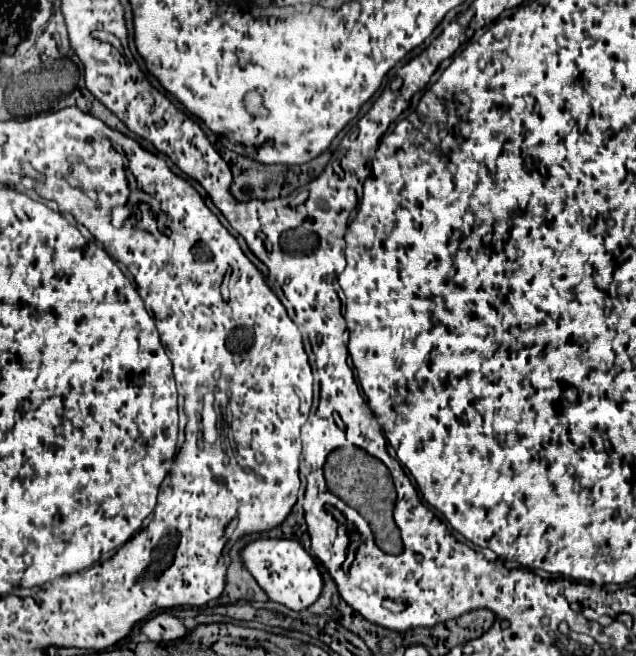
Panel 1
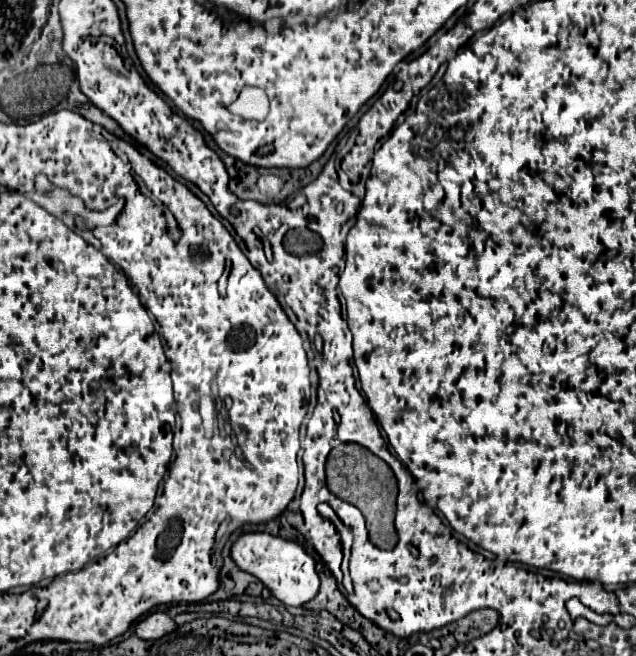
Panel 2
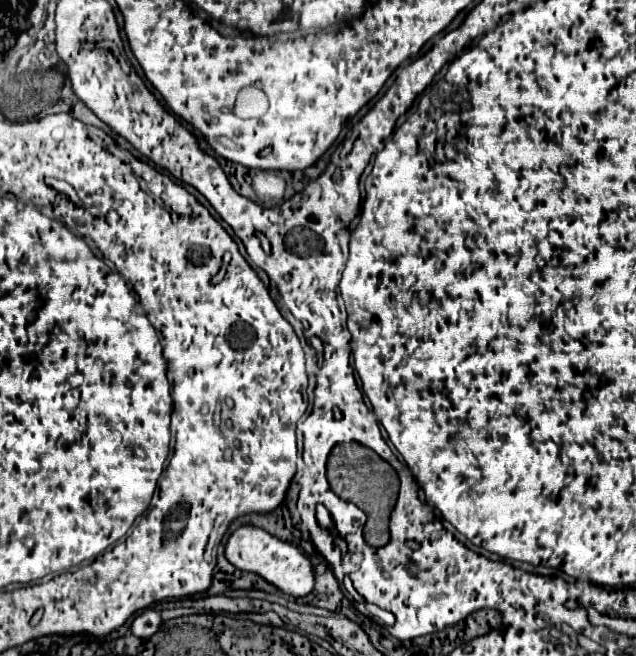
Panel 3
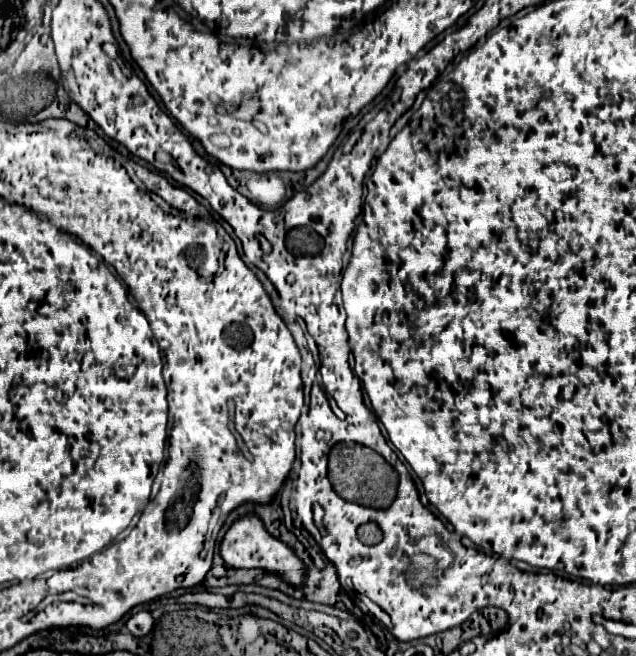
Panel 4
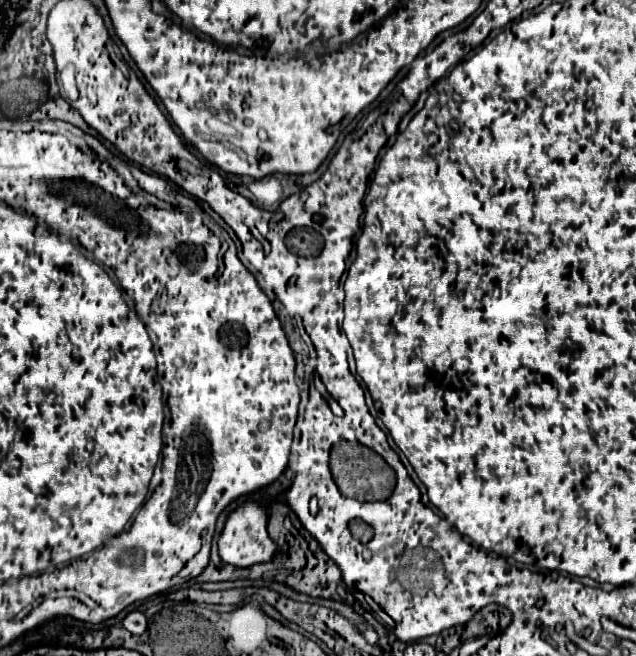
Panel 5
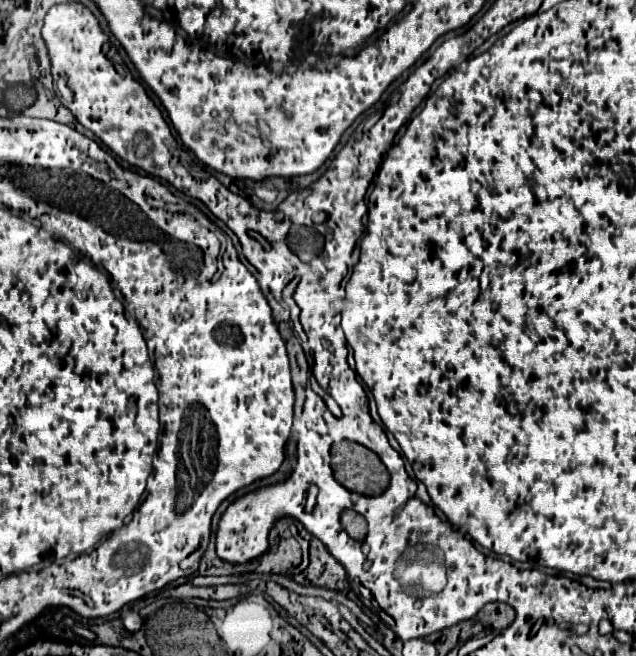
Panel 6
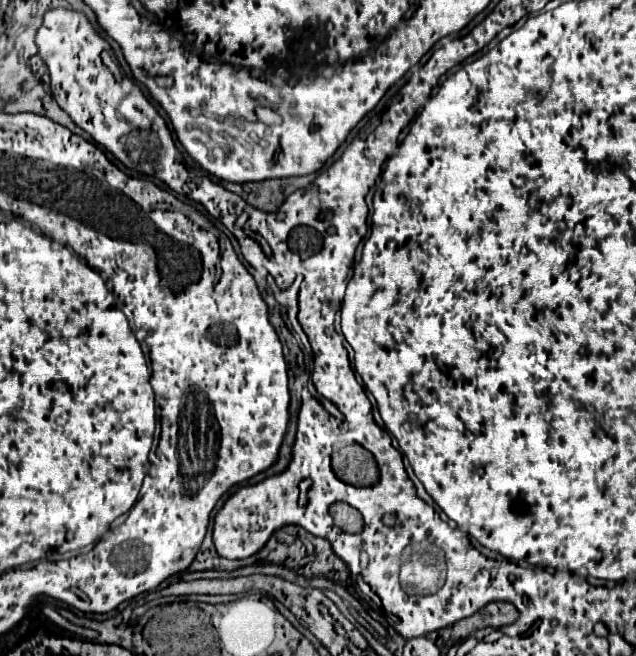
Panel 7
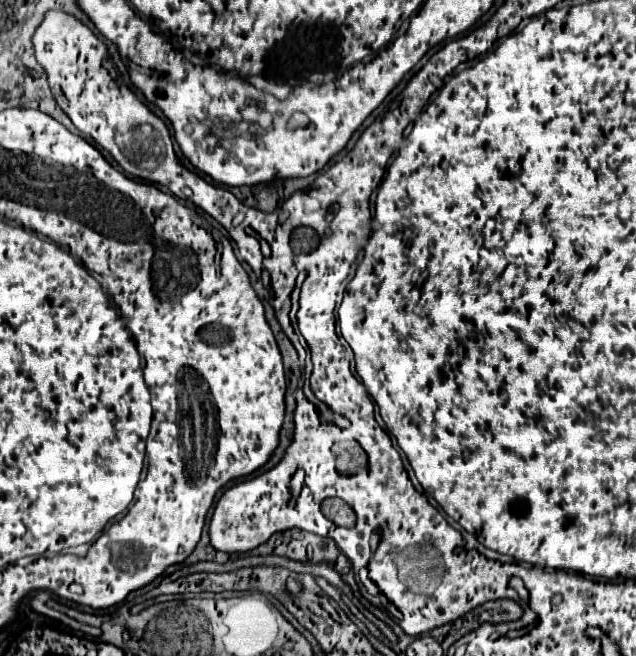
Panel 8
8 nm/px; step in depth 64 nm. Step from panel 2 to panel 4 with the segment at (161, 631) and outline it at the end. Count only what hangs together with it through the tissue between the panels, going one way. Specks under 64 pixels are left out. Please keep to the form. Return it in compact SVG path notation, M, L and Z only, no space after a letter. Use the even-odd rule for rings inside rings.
M140 610L134 616L130 616L130 620L126 622L126 628L134 636L146 636L154 628L154 618L152 618L152 614L148 610Z

